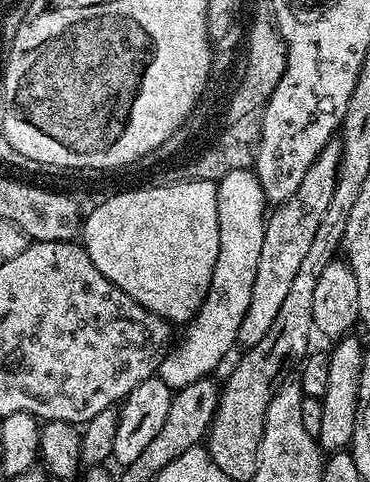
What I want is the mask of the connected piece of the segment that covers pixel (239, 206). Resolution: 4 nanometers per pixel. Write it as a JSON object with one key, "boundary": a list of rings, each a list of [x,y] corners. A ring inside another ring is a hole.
{"boundary":[[[254,168],[230,171],[217,182],[219,246],[213,279],[207,298],[195,312],[195,318],[185,326],[187,334],[168,348],[157,374],[172,391],[189,387],[189,383],[197,383],[202,377],[211,377],[214,369],[226,359],[227,352],[236,348],[237,331],[249,309],[249,298],[253,296],[253,278],[257,276],[261,243],[265,239],[267,217],[263,205],[265,198]]]}

